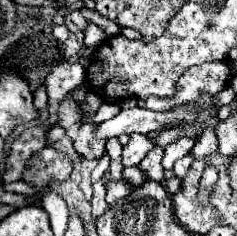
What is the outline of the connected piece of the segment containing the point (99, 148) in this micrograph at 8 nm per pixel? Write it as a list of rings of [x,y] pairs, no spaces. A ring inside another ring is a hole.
[[[83,124],[79,128],[79,134],[73,142],[73,148],[75,152],[81,156],[81,158],[87,158],[87,160],[99,160],[105,152],[105,142],[95,142],[95,124]]]

